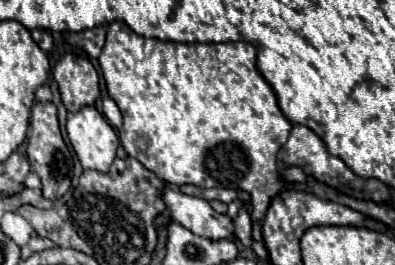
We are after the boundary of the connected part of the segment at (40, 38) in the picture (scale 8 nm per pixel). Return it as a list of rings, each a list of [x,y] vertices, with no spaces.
[[[34,29],[34,31],[32,31],[32,39],[36,41],[36,45],[38,45],[42,51],[50,51],[50,49],[52,49],[52,37],[50,37],[48,31]]]

